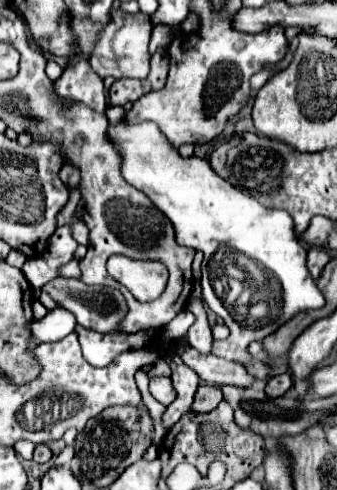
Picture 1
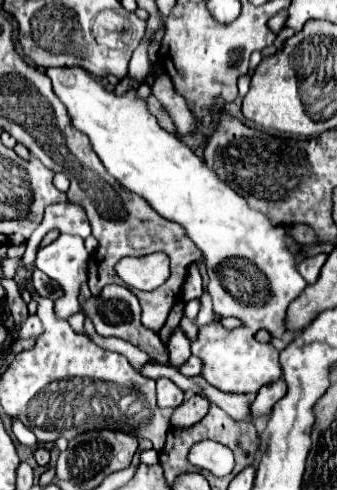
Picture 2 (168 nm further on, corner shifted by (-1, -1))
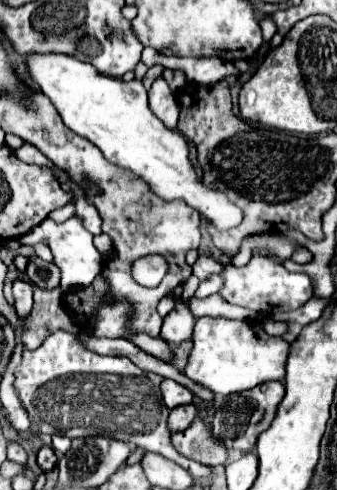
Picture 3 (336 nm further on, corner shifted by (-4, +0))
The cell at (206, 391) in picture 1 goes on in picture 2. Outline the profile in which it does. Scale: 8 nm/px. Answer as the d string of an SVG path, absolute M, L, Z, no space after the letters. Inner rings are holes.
M191 396L179 408L173 410L171 424L175 428L187 428L191 424L197 424L207 414L207 408L209 408L209 404L207 404L207 400L203 400L203 396Z

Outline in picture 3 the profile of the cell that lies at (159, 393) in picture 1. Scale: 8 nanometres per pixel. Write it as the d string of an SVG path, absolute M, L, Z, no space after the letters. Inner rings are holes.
M164 379L160 389L162 389L162 399L164 399L168 409L192 403L192 393L186 387L182 387L180 383L172 381L172 379Z

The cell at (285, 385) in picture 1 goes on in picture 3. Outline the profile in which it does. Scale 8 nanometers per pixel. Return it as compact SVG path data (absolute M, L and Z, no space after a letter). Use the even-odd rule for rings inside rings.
M268 381L268 383L256 385L250 391L242 391L226 397L214 415L214 423L212 423L214 437L220 439L230 449L236 449L242 453L250 451L256 445L256 439L260 437L260 433L270 427L282 397L284 397L284 383L280 381Z

